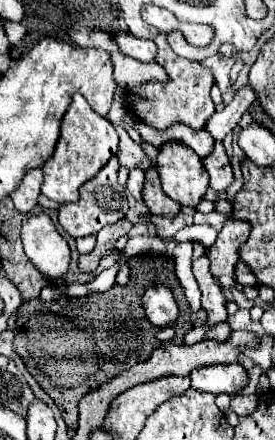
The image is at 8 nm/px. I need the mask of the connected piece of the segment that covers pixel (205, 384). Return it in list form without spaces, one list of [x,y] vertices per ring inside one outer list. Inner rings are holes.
[[[215,364],[195,368],[189,374],[191,388],[199,392],[225,392],[225,394],[239,394],[241,388],[247,384],[247,372],[241,364]]]

